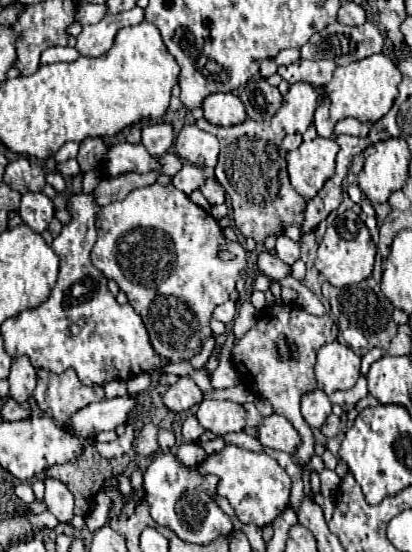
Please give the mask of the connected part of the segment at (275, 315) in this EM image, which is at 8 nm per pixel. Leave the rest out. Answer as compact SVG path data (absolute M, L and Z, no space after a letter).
M275 304L259 312L257 324L233 346L231 362L235 364L243 384L257 396L267 398L273 404L275 414L281 414L293 422L293 428L301 434L301 446L291 454L293 462L305 470L313 456L313 432L301 416L301 398L317 388L313 366L317 350L337 340L337 324L329 314L313 316L295 304Z

